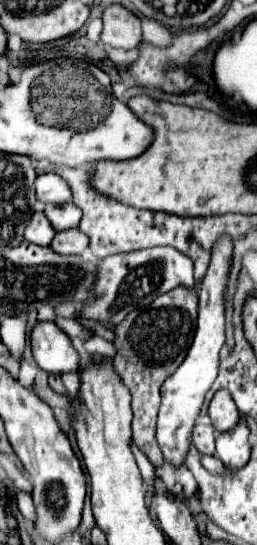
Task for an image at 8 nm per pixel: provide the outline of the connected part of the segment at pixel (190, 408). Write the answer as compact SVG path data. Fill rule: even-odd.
M227 237L219 239L219 243L213 249L209 271L203 279L203 285L199 289L199 319L197 319L197 333L193 337L191 349L185 357L185 361L179 365L179 369L165 379L161 387L161 409L157 419L157 441L163 449L165 459L179 465L185 461L185 453L191 443L191 429L195 425L195 419L199 415L199 409L203 405L205 393L211 389L217 369L219 369L219 351L225 343L225 305L223 305L223 293L227 285L227 273L231 265L231 241Z

